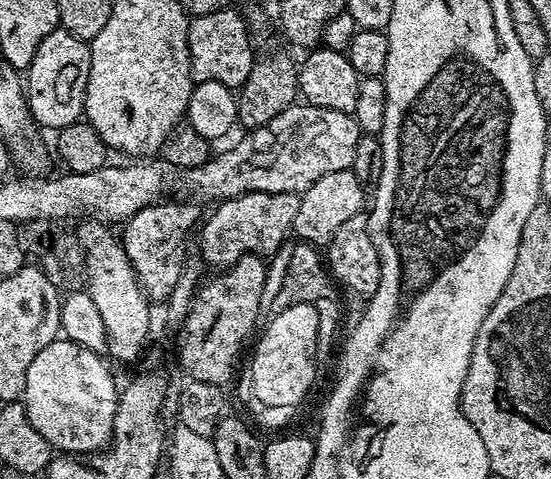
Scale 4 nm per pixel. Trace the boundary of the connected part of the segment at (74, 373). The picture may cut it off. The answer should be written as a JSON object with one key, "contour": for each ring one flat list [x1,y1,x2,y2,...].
{"contour":[[56,340,41,348,33,364,29,364,21,401,27,407,27,415,33,428,37,428,37,432,41,432,41,436,45,436,45,440,49,440,49,444,56,451,66,452,71,456,93,454,111,442,120,391,117,386,115,390,115,378,103,360,103,354,93,352,89,348,81,348,76,342]]}

